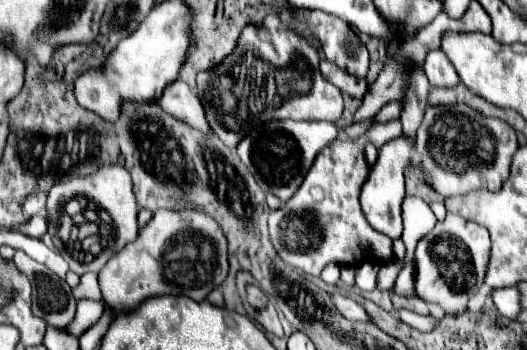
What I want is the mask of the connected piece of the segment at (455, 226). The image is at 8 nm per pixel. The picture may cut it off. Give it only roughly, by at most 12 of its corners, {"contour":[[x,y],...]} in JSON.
{"contour":[[447,213],[415,249],[415,291],[467,311],[489,267],[485,227]]}

